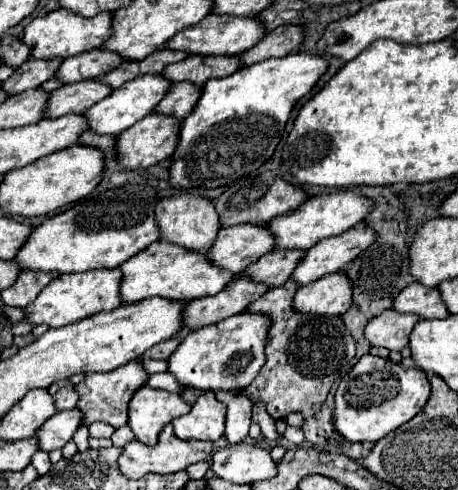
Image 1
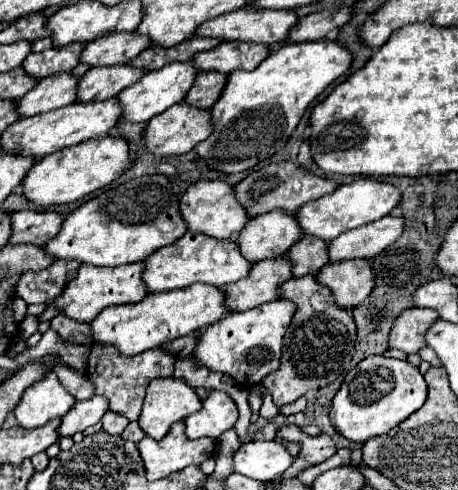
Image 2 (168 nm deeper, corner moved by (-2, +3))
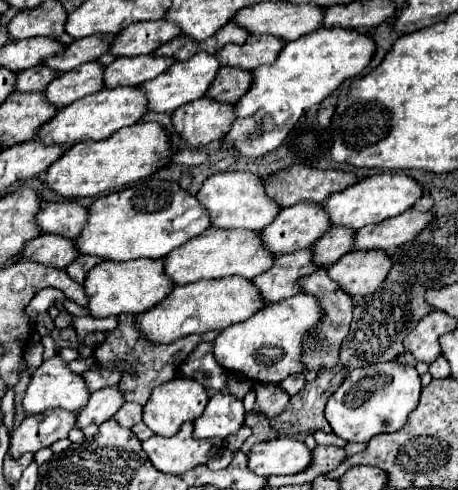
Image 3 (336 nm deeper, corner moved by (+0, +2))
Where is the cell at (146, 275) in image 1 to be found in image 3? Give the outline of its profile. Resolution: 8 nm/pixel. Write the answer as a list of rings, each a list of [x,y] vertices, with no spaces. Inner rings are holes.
[[[210,226],[200,236],[188,240],[184,246],[172,250],[166,256],[166,274],[178,286],[204,278],[226,278],[226,276],[242,276],[252,280],[258,274],[272,268],[272,258],[274,254],[268,252],[262,244],[262,232]]]

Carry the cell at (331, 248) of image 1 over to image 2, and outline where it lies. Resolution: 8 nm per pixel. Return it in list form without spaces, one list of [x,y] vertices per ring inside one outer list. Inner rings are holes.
[[[382,217],[370,225],[344,231],[328,243],[328,259],[370,259],[392,245],[402,235],[402,217]]]

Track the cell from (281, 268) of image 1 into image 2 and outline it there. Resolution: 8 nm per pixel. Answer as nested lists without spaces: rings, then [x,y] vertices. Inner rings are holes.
[[[306,235],[286,253],[286,259],[292,263],[292,277],[316,275],[328,263],[326,241]]]

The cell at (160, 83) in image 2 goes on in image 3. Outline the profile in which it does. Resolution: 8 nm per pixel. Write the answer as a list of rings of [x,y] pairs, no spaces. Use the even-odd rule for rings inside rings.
[[[198,52],[196,56],[192,56],[186,62],[176,62],[174,66],[170,66],[166,72],[162,72],[160,76],[156,76],[154,80],[144,82],[140,88],[146,92],[148,108],[152,112],[174,112],[182,104],[188,104],[192,100],[204,98],[206,92],[208,92],[208,88],[212,86],[214,78],[216,78],[218,70],[220,70],[220,62],[218,62],[216,54]]]

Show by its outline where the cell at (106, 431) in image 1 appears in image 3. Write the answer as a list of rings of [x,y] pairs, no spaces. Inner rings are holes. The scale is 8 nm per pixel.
[[[126,402],[114,416],[114,420],[124,426],[124,428],[132,428],[134,424],[138,424],[142,420],[142,406],[136,402]]]

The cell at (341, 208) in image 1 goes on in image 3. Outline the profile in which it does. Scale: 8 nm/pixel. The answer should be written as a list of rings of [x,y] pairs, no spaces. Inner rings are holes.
[[[382,172],[370,178],[360,180],[354,186],[348,186],[342,192],[334,192],[326,200],[326,210],[330,214],[332,226],[348,226],[348,228],[362,228],[368,224],[378,224],[386,218],[400,216],[404,210],[410,210],[416,200],[422,196],[424,188],[404,172]]]

